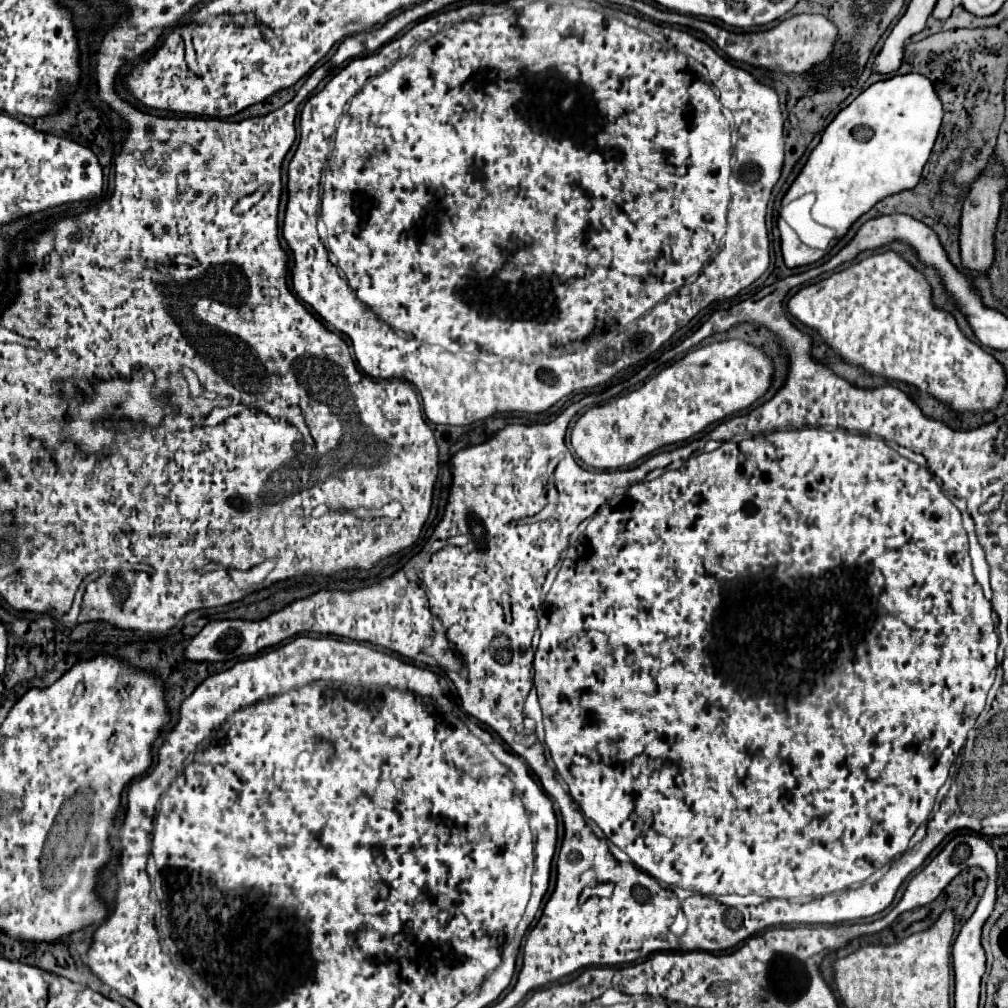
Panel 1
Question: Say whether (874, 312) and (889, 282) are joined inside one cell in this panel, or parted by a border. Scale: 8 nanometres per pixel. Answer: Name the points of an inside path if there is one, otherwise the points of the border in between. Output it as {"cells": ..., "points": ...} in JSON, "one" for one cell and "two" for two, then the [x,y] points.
{"cells":"one","points":[[873,312],[877,295],[885,289]]}

